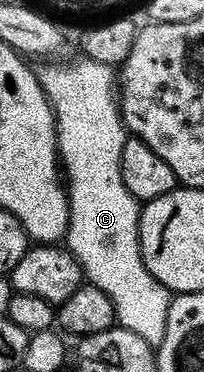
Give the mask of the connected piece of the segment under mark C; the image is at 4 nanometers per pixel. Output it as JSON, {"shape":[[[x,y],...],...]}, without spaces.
{"shape":[[[79,56],[77,60],[70,61],[67,65],[46,63],[43,64],[46,65],[43,69],[37,70],[38,82],[46,92],[48,103],[54,112],[54,124],[58,131],[58,156],[64,170],[66,200],[70,203],[64,245],[78,261],[85,280],[100,287],[100,291],[104,291],[104,295],[112,299],[115,314],[126,313],[125,328],[147,339],[161,339],[168,323],[172,294],[151,275],[144,263],[138,242],[140,203],[130,194],[128,187],[124,187],[124,179],[120,175],[120,151],[124,151],[128,130],[118,108],[116,73],[111,66],[96,63],[87,57]]]}

